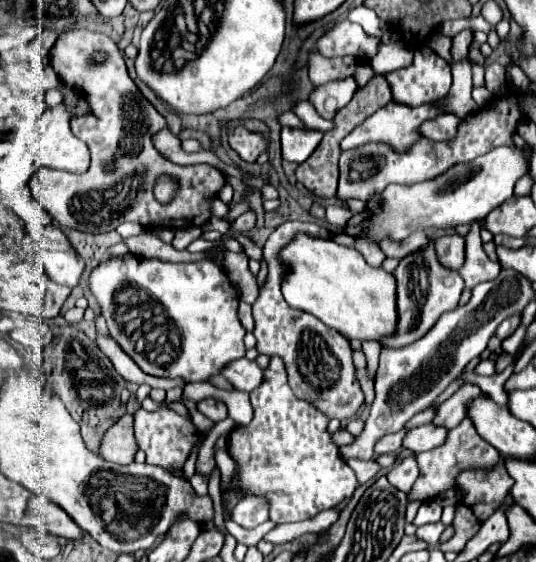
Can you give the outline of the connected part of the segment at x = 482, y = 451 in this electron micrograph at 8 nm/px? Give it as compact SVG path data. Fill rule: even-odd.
M466 417L458 427L454 427L448 433L446 441L440 447L432 449L432 451L418 453L420 477L418 477L418 481L412 487L412 493L408 497L410 499L420 499L420 501L432 501L438 493L442 493L442 491L446 491L448 487L454 485L454 477L456 477L456 473L460 473L460 469L492 467L498 461L498 457L500 457L500 453L478 435L478 431L474 429L474 423L470 421L470 417Z

